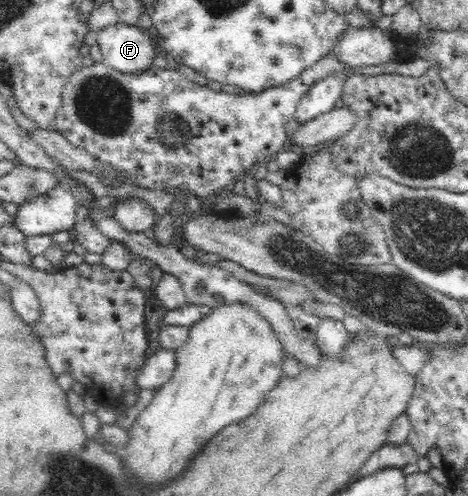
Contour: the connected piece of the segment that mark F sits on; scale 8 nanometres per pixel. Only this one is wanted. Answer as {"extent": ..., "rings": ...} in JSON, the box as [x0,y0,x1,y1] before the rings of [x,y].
{"extent":[96,22,155,73],"rings":[[[117,22],[115,25],[100,29],[96,41],[102,51],[103,62],[121,73],[141,73],[153,66],[155,38],[136,25]]]}

